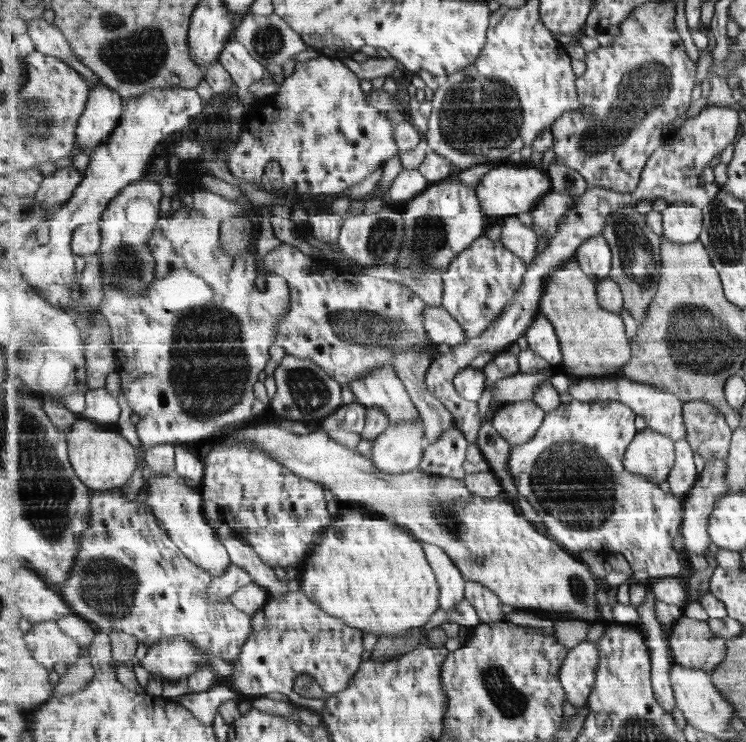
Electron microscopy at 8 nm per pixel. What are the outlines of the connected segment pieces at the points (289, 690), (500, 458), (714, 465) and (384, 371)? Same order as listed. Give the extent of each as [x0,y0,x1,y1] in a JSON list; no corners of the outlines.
[[232,591,363,712],[477,420,518,503],[680,459,729,556],[349,366,422,426]]

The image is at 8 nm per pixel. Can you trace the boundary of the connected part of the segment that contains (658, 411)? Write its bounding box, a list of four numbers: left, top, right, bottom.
[569,373,687,441]

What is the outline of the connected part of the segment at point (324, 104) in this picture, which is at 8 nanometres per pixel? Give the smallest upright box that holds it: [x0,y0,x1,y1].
[227,54,401,197]

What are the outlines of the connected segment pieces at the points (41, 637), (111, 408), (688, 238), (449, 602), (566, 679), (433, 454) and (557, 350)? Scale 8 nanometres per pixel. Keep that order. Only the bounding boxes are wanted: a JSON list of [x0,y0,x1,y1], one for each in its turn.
[[20,621,81,670],[80,387,121,427],[662,204,705,244],[423,543,466,610],[561,640,599,707],[419,426,469,480],[525,313,564,368]]

